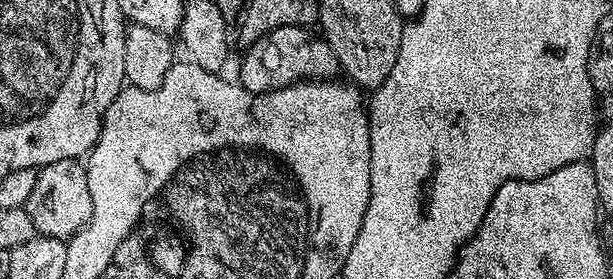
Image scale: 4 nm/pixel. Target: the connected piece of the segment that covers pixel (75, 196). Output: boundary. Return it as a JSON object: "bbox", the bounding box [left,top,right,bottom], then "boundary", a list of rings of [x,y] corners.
{"bbox":[25,158,91,239],"boundary":[[[78,158],[57,160],[42,167],[25,205],[36,231],[44,238],[70,239],[91,219],[91,197],[86,165]]]}

